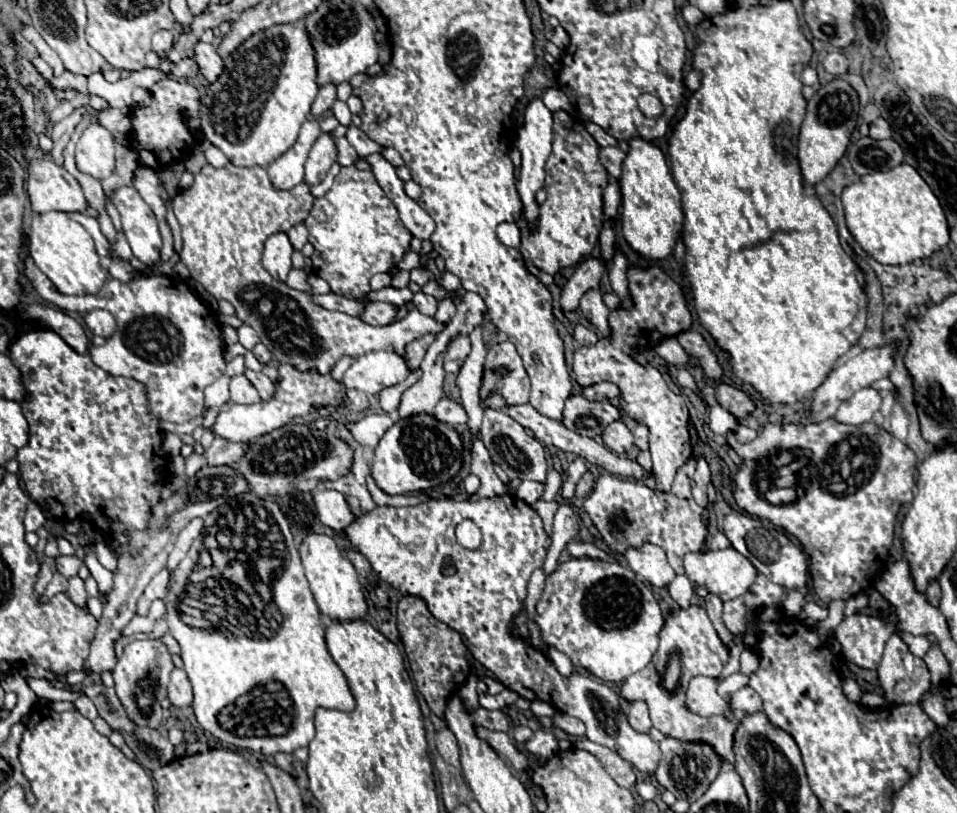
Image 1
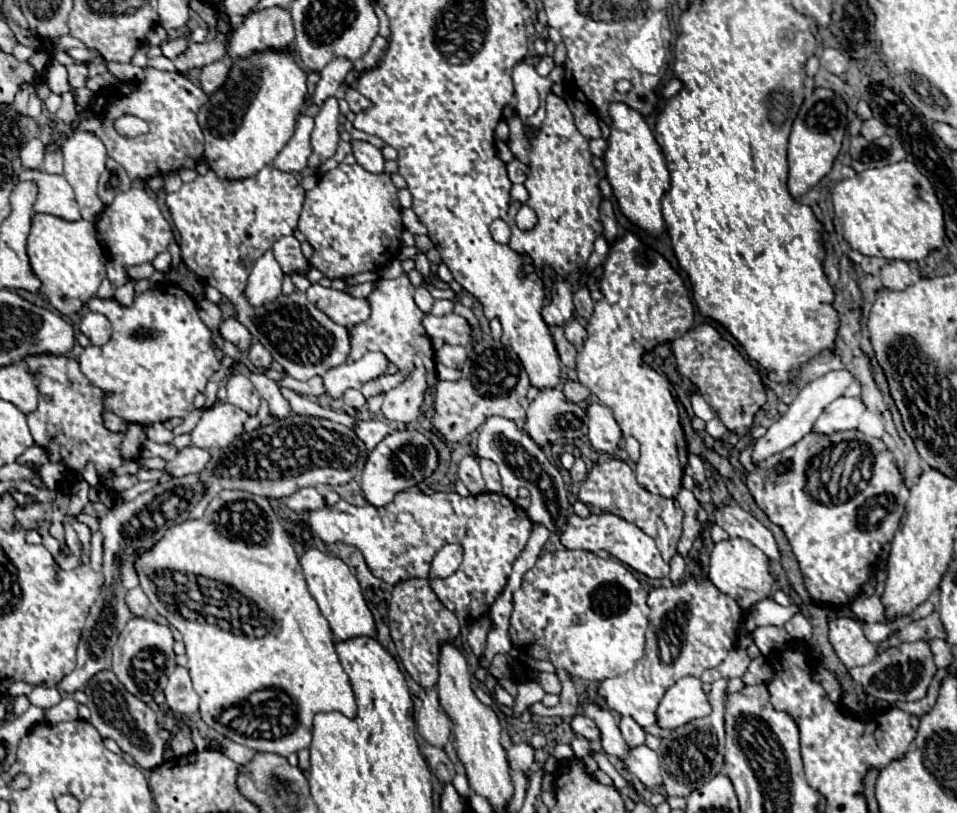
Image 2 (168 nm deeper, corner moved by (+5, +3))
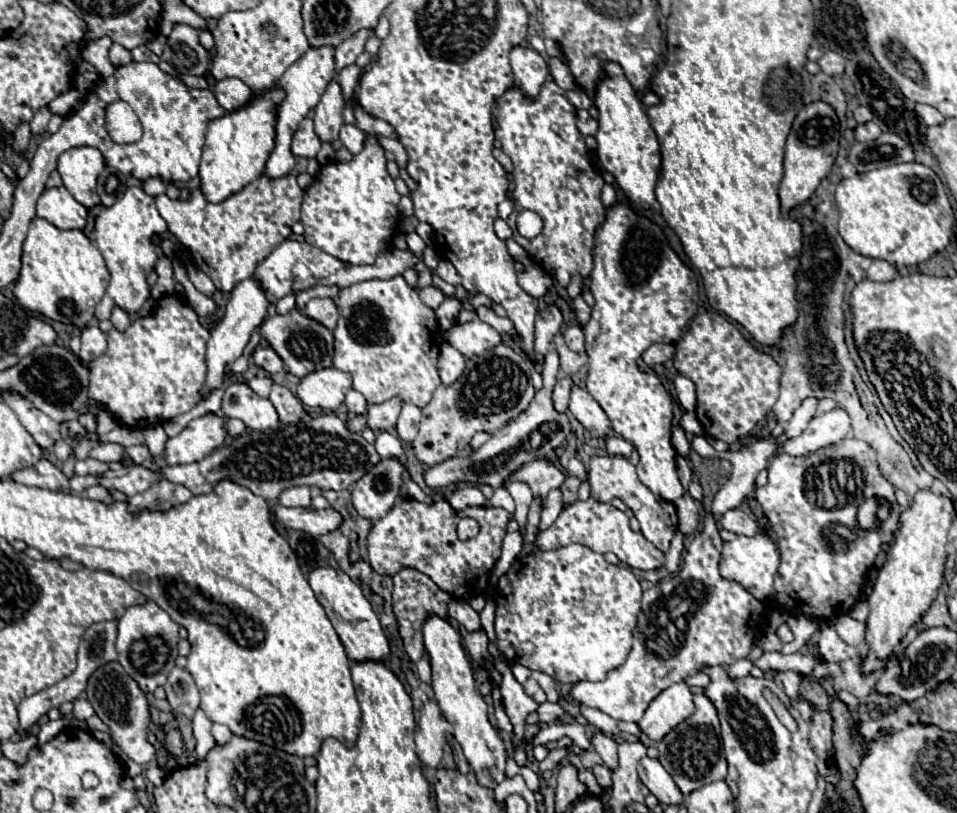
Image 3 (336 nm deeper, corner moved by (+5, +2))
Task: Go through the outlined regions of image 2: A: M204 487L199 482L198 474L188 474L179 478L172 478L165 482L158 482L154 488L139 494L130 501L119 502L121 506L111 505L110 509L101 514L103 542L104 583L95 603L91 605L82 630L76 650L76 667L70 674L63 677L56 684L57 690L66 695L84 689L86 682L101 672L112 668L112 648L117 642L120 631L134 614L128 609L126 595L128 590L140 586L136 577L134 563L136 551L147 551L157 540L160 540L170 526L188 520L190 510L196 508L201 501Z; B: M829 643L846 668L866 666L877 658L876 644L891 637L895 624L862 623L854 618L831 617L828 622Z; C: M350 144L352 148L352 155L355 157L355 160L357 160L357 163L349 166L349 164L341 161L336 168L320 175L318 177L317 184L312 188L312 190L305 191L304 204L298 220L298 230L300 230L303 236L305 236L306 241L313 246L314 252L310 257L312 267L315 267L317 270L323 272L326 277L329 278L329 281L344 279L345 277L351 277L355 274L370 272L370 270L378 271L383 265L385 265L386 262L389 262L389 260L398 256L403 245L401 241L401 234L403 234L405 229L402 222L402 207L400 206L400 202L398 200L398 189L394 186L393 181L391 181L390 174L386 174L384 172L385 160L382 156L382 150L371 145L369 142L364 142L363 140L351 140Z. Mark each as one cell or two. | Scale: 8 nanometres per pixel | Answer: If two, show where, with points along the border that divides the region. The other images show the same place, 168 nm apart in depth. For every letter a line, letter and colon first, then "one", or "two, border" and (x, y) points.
A: one
B: two, border (861, 622), (860, 626), (864, 635), (875, 645)
C: two, border (357, 163), (369, 171), (383, 172)

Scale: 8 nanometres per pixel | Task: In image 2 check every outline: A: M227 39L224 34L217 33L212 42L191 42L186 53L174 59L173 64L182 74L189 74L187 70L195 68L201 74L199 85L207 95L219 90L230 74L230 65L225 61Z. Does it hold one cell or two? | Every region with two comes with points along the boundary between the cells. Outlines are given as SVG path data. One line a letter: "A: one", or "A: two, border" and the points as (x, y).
A: two, border (224, 60), (218, 59), (197, 70)

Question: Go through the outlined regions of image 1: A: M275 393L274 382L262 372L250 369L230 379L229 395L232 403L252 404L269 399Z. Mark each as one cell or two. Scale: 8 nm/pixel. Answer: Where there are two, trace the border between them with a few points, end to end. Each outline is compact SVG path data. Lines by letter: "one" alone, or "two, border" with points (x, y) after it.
A: two, border (243, 373), (253, 386), (261, 399)

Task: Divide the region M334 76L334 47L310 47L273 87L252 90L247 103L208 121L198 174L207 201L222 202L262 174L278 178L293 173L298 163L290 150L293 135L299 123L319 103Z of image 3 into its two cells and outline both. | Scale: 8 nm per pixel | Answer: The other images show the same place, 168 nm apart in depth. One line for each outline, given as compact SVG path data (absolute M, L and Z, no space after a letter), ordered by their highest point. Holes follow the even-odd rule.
M328 46L310 47L303 57L297 59L291 67L288 67L287 71L284 71L278 81L284 89L285 96L283 103L280 104L279 111L277 111L275 149L273 149L267 160L264 174L278 178L295 171L293 167L295 167L295 163L298 163L298 160L290 150L293 135L297 131L299 123L319 103L327 85L335 79L334 76L334 47Z
M279 82L262 91L252 90L247 103L208 121L198 174L200 188L207 201L222 202L264 174L267 160L275 149L277 111L284 96Z

